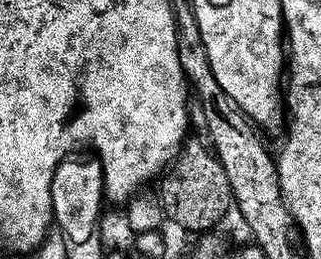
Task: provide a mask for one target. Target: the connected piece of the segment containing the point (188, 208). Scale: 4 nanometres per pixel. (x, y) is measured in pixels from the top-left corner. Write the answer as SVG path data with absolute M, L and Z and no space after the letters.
M185 139L180 155L172 161L166 175L159 181L161 184L160 188L158 187L158 195L163 215L167 219L180 224L189 233L204 234L218 226L224 214L228 212L228 208L234 203L230 178L226 178L226 170L222 170L222 162L218 162L216 153L203 139L202 141L192 139Z

